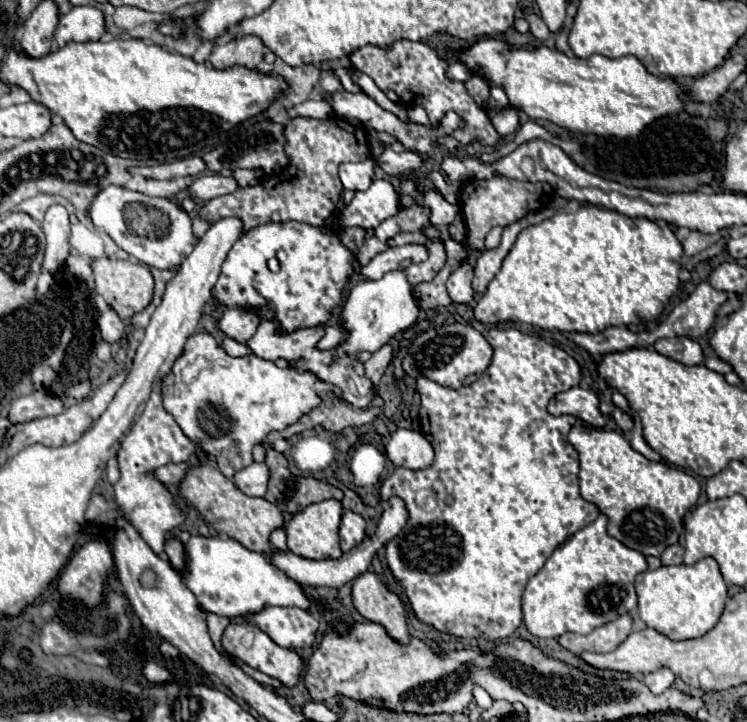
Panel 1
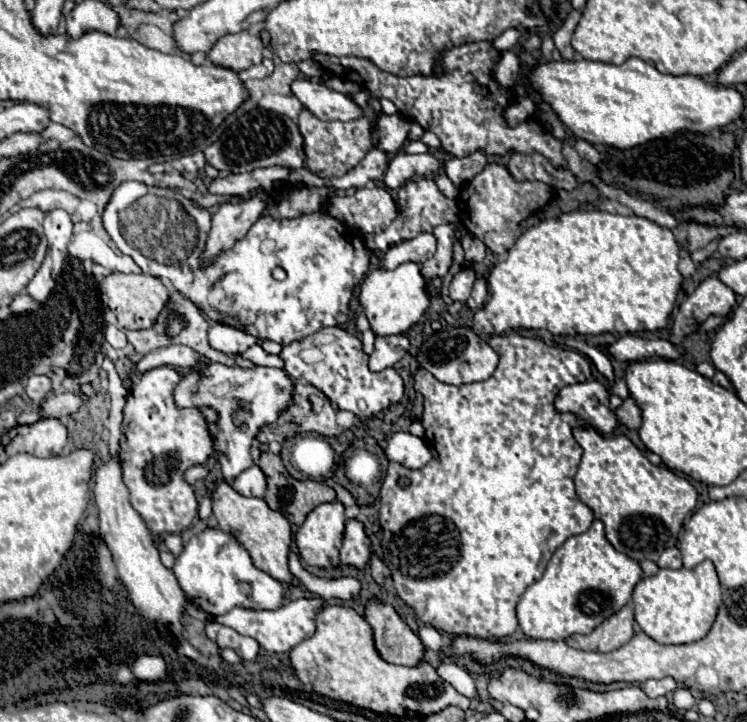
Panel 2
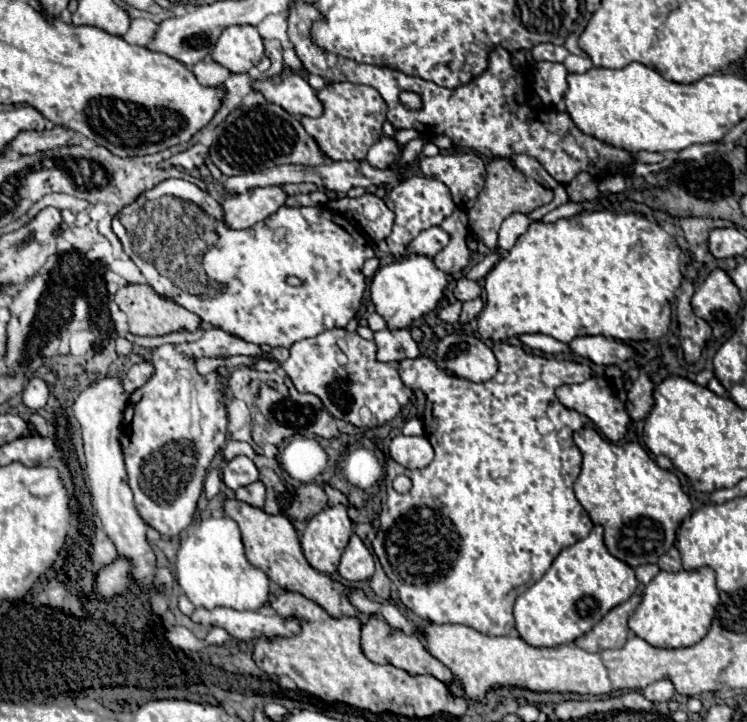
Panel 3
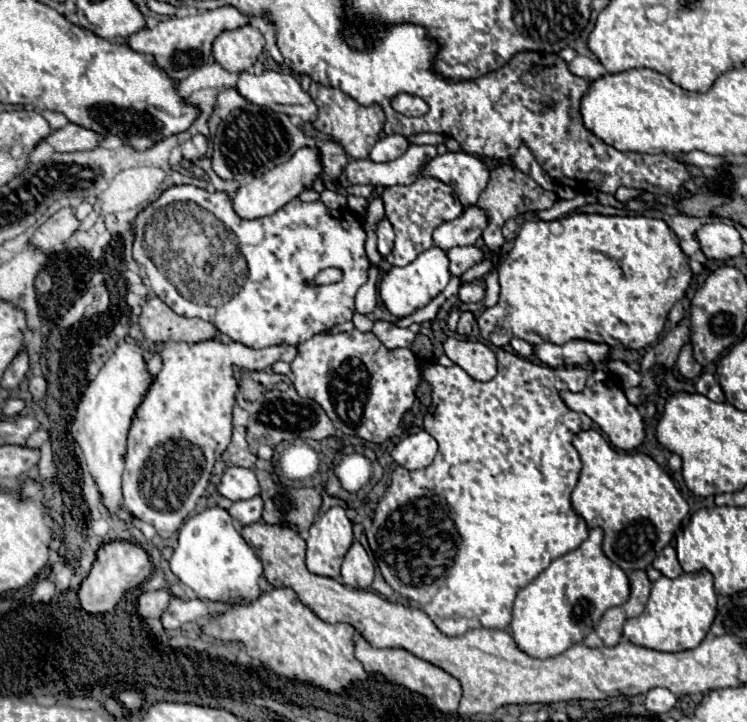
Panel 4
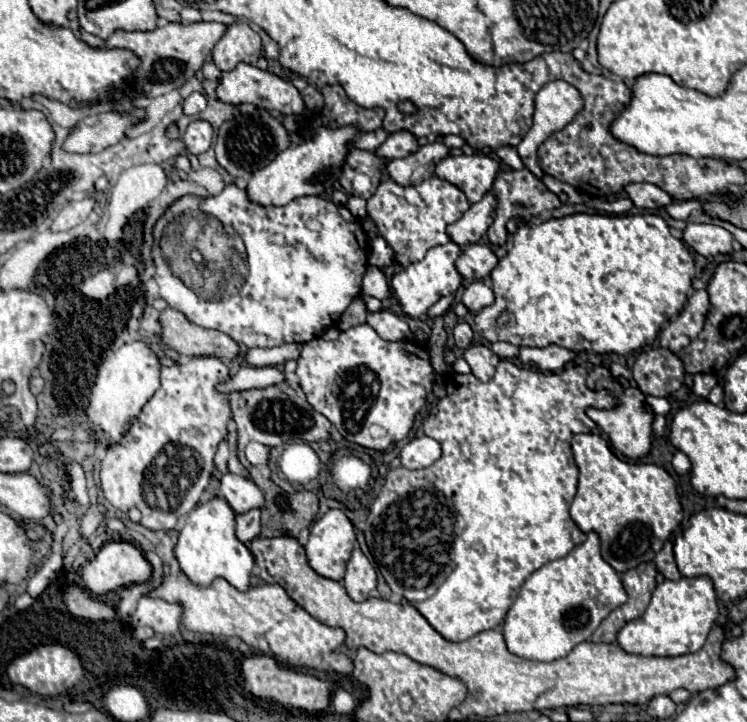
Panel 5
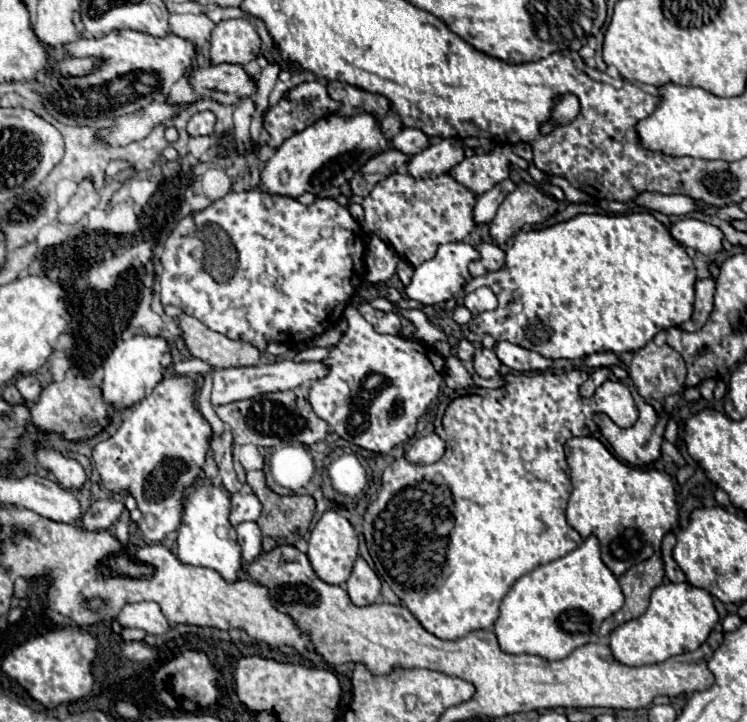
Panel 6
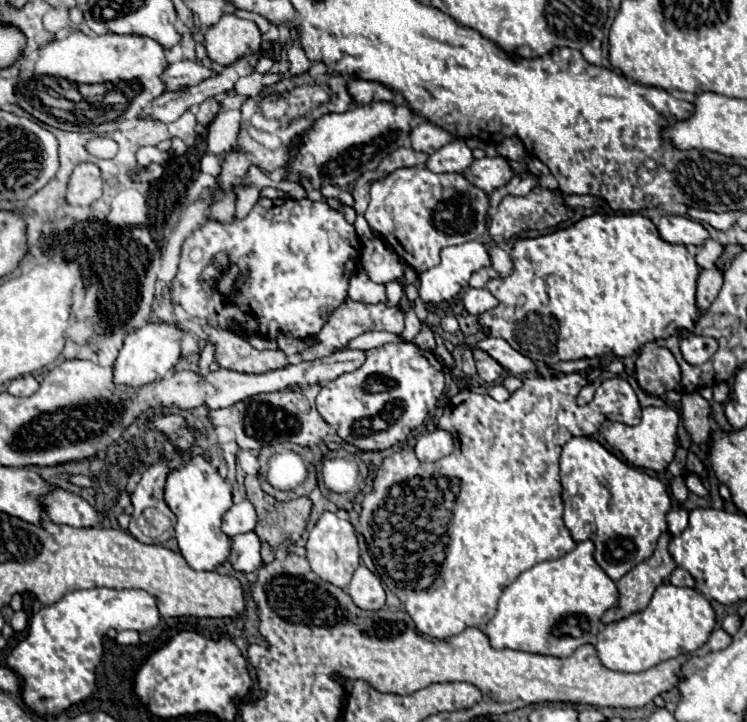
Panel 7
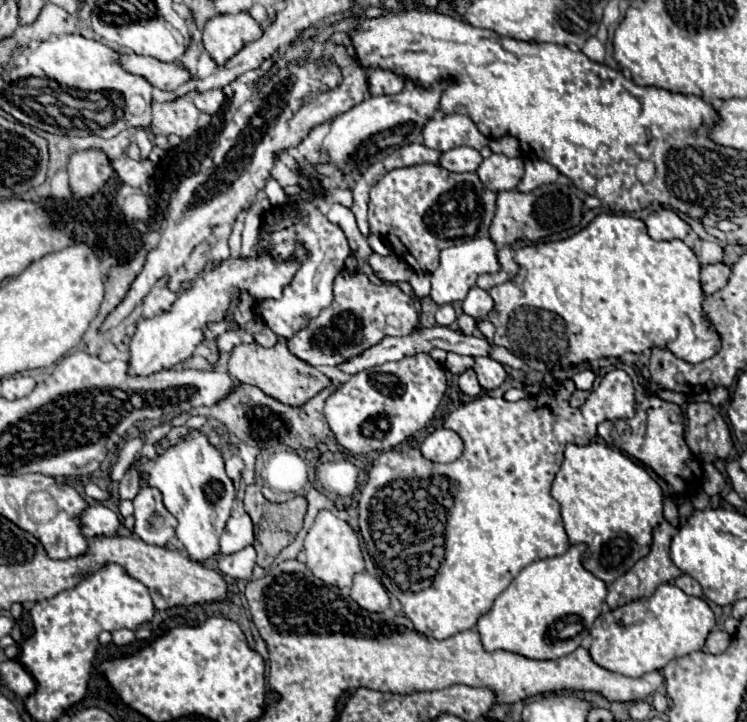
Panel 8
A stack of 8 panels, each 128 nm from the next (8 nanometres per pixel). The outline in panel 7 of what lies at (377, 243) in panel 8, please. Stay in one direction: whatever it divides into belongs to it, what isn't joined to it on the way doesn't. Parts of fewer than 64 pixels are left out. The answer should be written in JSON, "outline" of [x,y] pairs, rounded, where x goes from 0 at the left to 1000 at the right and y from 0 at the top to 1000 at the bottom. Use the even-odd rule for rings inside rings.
{"outline":[[[479,298],[474,309],[475,319],[483,332],[498,331],[501,328],[487,298]]]}

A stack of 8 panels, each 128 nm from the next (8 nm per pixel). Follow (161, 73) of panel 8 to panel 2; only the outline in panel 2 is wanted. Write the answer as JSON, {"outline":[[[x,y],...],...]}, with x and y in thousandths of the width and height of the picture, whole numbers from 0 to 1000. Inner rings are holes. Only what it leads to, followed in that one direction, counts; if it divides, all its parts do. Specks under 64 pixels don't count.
{"outline":[[[396,108],[388,122],[391,133],[428,166],[474,166],[485,161],[485,152],[466,133],[442,125],[428,114]]]}

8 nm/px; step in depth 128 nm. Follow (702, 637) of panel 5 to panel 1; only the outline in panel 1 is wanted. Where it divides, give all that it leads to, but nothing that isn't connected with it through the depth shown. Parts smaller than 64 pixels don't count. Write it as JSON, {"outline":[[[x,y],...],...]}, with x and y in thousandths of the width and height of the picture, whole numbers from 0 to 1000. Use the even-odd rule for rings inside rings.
{"outline":[[[940,773],[929,784],[884,784],[881,789],[865,789],[851,798],[851,823],[854,823],[854,845],[857,856],[867,870],[876,870],[878,875],[894,881],[897,886],[924,886],[924,884],[937,884],[948,873],[953,873],[969,845],[972,828],[975,828],[975,814],[972,806],[967,803],[967,795],[961,789],[959,776],[953,773]]]}

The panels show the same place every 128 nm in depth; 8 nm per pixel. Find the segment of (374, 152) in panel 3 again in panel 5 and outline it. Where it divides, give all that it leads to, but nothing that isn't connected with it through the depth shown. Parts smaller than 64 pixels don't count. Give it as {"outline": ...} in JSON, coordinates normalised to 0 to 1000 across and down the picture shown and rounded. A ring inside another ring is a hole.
{"outline":[[[527,183],[503,208],[503,213],[517,219],[517,222],[527,222],[527,219],[549,216],[557,208],[560,208],[560,199],[557,199],[557,188],[552,188],[552,183]]]}

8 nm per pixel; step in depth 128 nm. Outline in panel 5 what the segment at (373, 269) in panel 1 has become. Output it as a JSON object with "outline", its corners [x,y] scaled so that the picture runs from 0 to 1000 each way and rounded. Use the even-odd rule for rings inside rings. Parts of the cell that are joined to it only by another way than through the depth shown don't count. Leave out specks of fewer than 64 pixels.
{"outline":[[[651,266],[648,274],[627,288],[627,294],[605,313],[600,313],[600,324],[605,332],[616,341],[621,338],[635,338],[645,330],[645,324],[653,319],[653,313],[661,305],[661,291],[664,291],[664,269]]]}

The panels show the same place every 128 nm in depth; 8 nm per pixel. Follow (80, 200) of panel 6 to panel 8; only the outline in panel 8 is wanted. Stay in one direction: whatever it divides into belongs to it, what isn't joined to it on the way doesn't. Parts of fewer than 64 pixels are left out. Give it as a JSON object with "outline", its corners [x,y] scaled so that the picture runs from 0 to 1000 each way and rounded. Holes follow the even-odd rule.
{"outline":[[[129,205],[96,213],[88,235],[94,241],[94,260],[102,274],[129,269],[153,238],[145,216]]]}

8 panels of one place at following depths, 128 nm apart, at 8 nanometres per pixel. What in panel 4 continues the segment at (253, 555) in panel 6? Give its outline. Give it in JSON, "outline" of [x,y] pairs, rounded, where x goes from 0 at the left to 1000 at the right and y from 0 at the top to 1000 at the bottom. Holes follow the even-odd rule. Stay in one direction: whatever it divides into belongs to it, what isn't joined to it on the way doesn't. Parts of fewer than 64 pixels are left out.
{"outline":[[[343,687],[337,693],[319,693],[311,698],[311,704],[305,709],[319,731],[327,731],[332,726],[343,726],[351,717],[351,690]]]}

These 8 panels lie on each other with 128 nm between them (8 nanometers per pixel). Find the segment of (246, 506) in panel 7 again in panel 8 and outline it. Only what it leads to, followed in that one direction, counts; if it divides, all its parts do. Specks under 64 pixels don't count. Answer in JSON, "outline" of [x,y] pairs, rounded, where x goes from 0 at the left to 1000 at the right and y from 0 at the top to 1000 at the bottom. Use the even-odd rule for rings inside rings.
{"outline":[[[332,712],[313,715],[305,720],[297,742],[295,742],[295,767],[308,770],[316,767],[321,759],[340,753],[340,729]]]}

